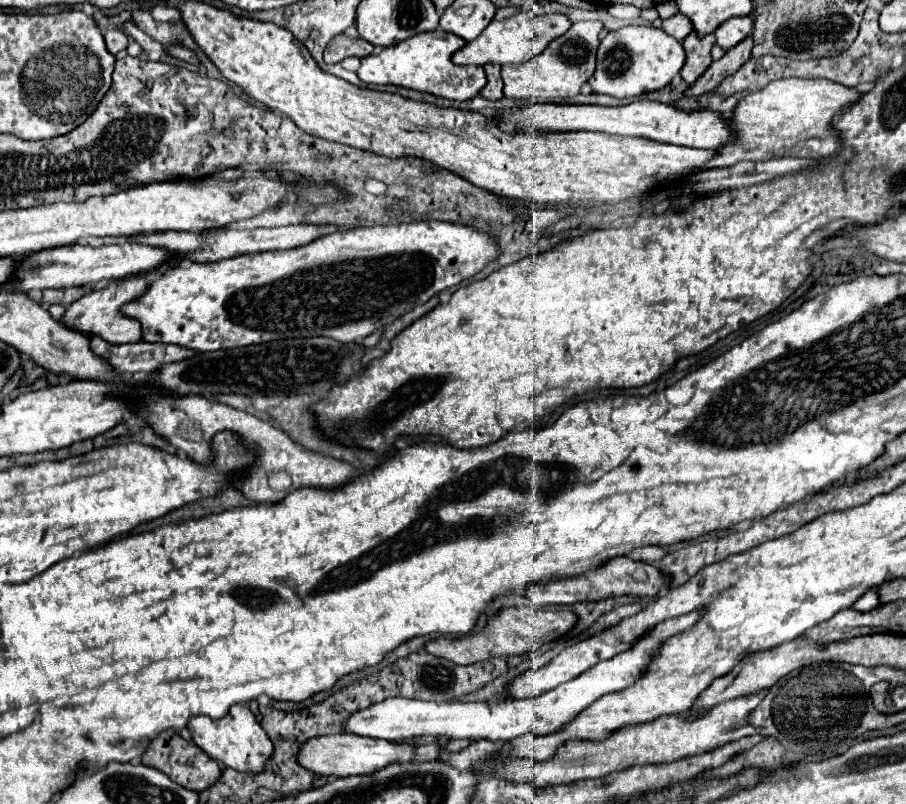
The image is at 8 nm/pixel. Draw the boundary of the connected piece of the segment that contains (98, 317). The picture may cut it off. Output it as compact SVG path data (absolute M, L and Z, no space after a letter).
M127 278L127 280L113 280L109 282L107 288L91 292L79 300L75 300L63 314L63 318L59 320L65 328L81 332L81 334L89 334L89 336L99 336L109 344L127 344L127 342L139 342L141 340L141 328L139 322L131 320L131 318L123 318L119 308L121 304L139 298L145 290L147 290L149 282L145 278Z

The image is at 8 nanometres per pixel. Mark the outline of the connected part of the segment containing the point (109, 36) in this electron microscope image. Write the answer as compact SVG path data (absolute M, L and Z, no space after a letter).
M107 30L105 32L105 44L107 44L107 50L115 56L117 52L127 48L127 36L121 30Z

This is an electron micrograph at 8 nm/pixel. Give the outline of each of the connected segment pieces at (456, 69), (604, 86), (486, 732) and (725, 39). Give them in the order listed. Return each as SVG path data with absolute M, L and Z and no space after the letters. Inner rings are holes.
M441 28L431 32L421 32L395 46L365 56L361 60L361 68L357 70L357 76L365 84L377 84L377 86L393 84L419 92L429 92L449 100L469 100L481 92L481 88L487 84L487 76L481 66L457 66L451 62L453 52L457 52L463 46L465 46L463 38L449 34Z
M625 26L609 32L597 50L597 68L589 78L593 92L615 98L641 96L667 86L685 64L685 50L681 42L653 26Z
M689 612L679 618L665 620L657 624L657 628L647 634L643 640L639 640L633 648L627 652L617 654L611 660L599 662L597 666L589 668L575 680L569 680L565 684L559 684L557 688L537 696L537 698L525 698L525 700L499 700L499 702L425 702L425 700L409 700L409 698L387 698L383 702L371 704L369 708L353 712L349 718L343 720L343 732L355 734L355 736L367 736L367 738L383 738L383 740L401 740L401 738L413 738L413 736L445 736L445 738L485 738L485 740L513 740L523 734L547 734L559 730L563 724L571 722L573 716L577 716L583 708L593 704L603 694L619 692L621 688L627 688L639 680L643 674L643 668L651 662L653 652L661 646L667 636L673 636L675 632L681 632L683 628L689 628L693 620L699 620L699 612Z
M741 16L741 18L731 18L727 22L723 22L717 30L717 46L721 46L723 50L733 48L735 44L739 44L741 40L745 40L747 36L751 36L753 32L753 18L751 16Z

